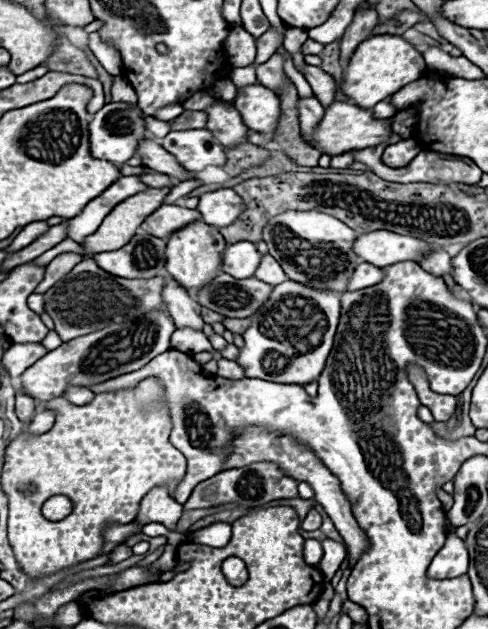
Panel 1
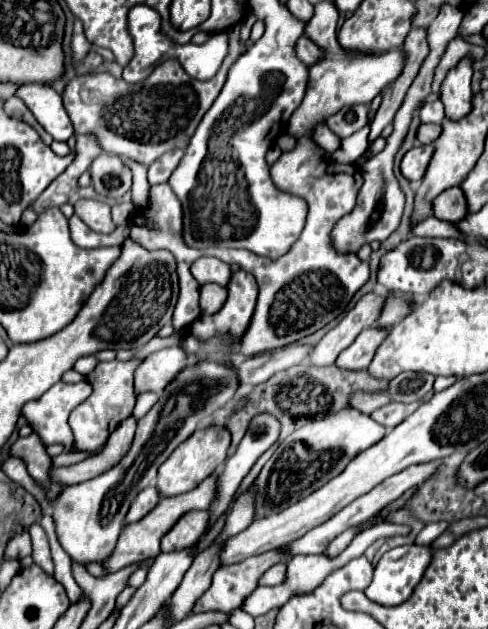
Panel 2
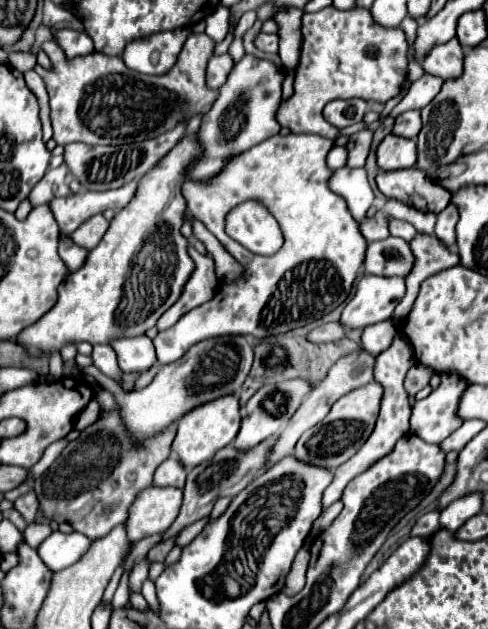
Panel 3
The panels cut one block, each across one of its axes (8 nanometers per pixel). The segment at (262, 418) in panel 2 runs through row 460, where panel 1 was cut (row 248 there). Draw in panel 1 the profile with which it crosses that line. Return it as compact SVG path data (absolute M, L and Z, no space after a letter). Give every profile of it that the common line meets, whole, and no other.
M236 242L226 246L224 256L222 256L222 272L242 280L242 278L250 278L254 276L258 264L260 264L260 252L256 250L256 246L252 242Z

